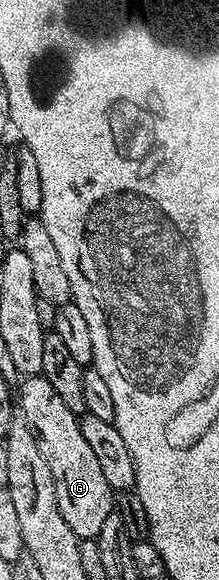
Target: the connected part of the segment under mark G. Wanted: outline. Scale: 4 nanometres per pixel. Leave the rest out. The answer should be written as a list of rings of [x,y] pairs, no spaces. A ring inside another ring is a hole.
[[[26,376],[21,379],[16,390],[16,406],[32,428],[34,439],[36,444],[40,444],[44,460],[48,460],[48,472],[52,472],[52,480],[56,484],[56,504],[60,508],[60,516],[64,516],[68,528],[72,528],[78,539],[97,538],[100,528],[104,528],[104,520],[108,520],[108,516],[115,513],[116,492],[108,484],[88,440],[84,440],[84,432],[80,432],[79,415],[74,414],[72,408],[64,404],[64,400],[60,400],[60,392],[56,392],[56,388],[52,388],[49,380],[41,376]]]

